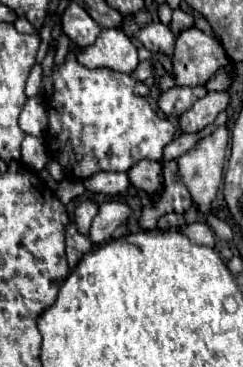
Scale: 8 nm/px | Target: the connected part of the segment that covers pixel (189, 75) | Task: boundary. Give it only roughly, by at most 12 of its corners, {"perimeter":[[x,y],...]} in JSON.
{"perimeter":[[196,27],[176,37],[160,91],[196,87],[222,69],[222,45]]}

